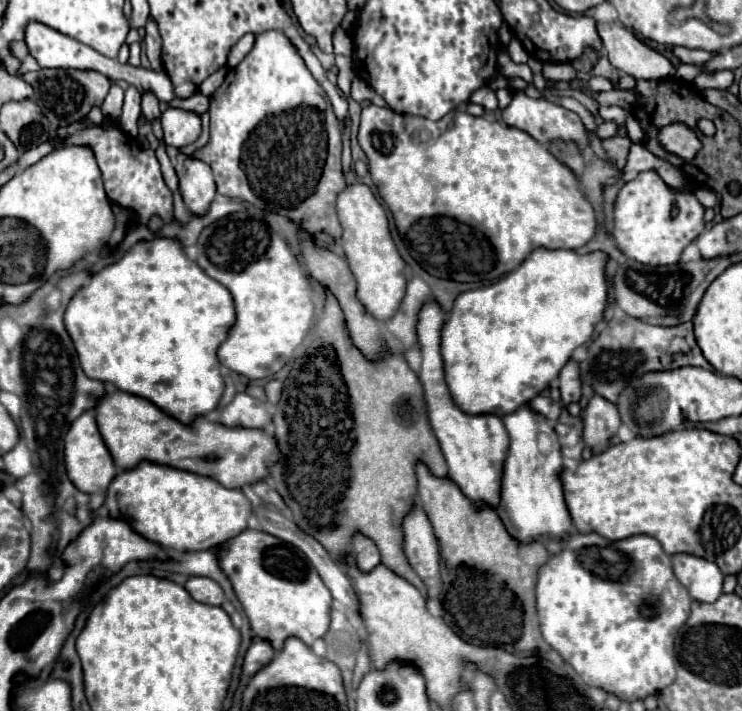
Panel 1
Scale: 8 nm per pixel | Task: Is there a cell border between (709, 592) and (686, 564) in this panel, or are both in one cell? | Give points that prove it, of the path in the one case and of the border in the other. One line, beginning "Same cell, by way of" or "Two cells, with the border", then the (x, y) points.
Same cell, by way of (700, 569)

